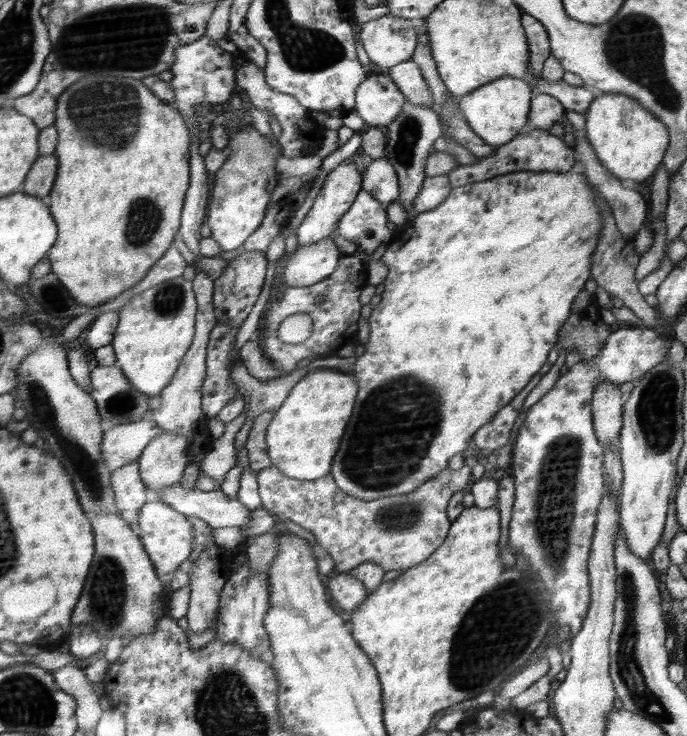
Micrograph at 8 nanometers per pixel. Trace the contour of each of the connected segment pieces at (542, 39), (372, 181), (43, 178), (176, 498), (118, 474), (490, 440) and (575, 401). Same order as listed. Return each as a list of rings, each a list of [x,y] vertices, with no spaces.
[[[523,14],[523,26],[530,44],[532,74],[540,78],[543,62],[551,55],[551,42],[544,25],[530,14]]]
[[[386,157],[373,160],[364,168],[362,187],[385,205],[397,201],[400,194],[396,171]]]
[[[56,154],[43,155],[32,167],[24,192],[40,198],[51,196],[59,180],[60,158]]]
[[[180,483],[164,487],[160,500],[189,517],[201,518],[214,528],[226,526],[250,526],[251,511],[241,502],[229,498],[220,488],[214,491],[201,491],[196,486],[183,488]]]
[[[137,460],[111,471],[112,487],[115,488],[116,507],[120,516],[132,525],[138,524],[140,508],[146,504],[148,487],[140,479],[140,468]]]
[[[542,372],[534,374],[534,378],[528,382],[528,386],[518,392],[518,396],[514,396],[500,412],[494,415],[490,422],[484,424],[478,430],[474,437],[474,444],[480,449],[503,450],[508,444],[510,438],[510,430],[514,426],[516,417],[522,412],[522,406],[530,391],[540,382]]]
[[[627,325],[616,330],[607,339],[603,353],[592,363],[578,363],[564,376],[560,376],[552,390],[542,396],[538,403],[527,410],[526,418],[519,428],[516,442],[510,451],[514,473],[514,504],[508,528],[508,546],[528,558],[530,568],[544,578],[548,594],[552,594],[552,610],[556,610],[558,624],[570,626],[568,641],[582,628],[590,607],[590,581],[588,555],[592,546],[592,535],[596,529],[598,505],[603,504],[604,478],[602,478],[602,448],[593,423],[592,398],[602,381],[610,381],[629,387],[650,368],[666,360],[666,342],[650,327],[638,328]]]

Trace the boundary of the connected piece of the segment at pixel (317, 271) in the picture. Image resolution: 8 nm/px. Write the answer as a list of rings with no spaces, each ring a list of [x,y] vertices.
[[[328,237],[310,245],[297,245],[296,251],[286,259],[282,276],[284,285],[303,287],[315,285],[330,277],[339,266],[343,253]]]

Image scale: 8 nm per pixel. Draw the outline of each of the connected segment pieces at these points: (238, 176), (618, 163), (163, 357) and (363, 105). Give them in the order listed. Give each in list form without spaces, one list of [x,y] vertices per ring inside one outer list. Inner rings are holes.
[[[251,124],[242,131],[230,135],[230,156],[216,171],[212,202],[208,204],[206,223],[211,228],[210,237],[218,242],[222,251],[236,250],[246,244],[246,238],[263,224],[268,196],[278,186],[278,174],[274,170],[278,148],[262,136]]]
[[[604,93],[594,98],[586,111],[585,135],[590,146],[598,160],[622,182],[636,180],[639,183],[658,170],[666,148],[670,148],[668,134],[658,115],[626,94]]]
[[[182,275],[134,295],[120,309],[119,327],[111,343],[115,352],[115,366],[131,380],[133,388],[148,399],[152,400],[152,396],[158,396],[160,390],[167,389],[172,377],[178,372],[180,360],[186,356],[187,350],[192,346],[192,338],[195,338],[194,316],[198,316],[198,300],[194,300],[194,282],[186,280]]]
[[[375,70],[359,86],[356,112],[371,127],[388,126],[403,112],[407,98],[385,71]]]

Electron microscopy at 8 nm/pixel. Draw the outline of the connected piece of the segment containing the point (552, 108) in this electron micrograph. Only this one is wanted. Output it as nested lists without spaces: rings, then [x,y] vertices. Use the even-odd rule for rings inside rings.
[[[540,93],[531,101],[529,122],[522,133],[531,131],[550,131],[556,121],[565,115],[565,108],[560,101],[548,94]]]

